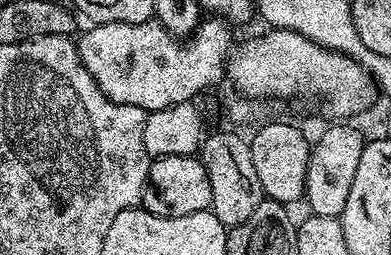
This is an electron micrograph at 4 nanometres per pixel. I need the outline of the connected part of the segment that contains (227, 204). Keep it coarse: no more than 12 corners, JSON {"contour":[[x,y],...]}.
{"contour":[[211,132],[198,158],[212,215],[242,225],[266,198],[251,142]]}

